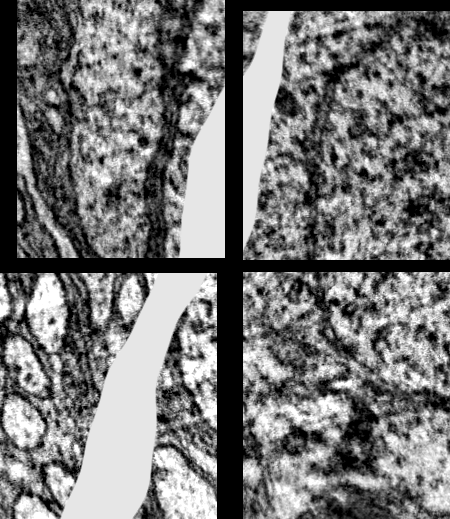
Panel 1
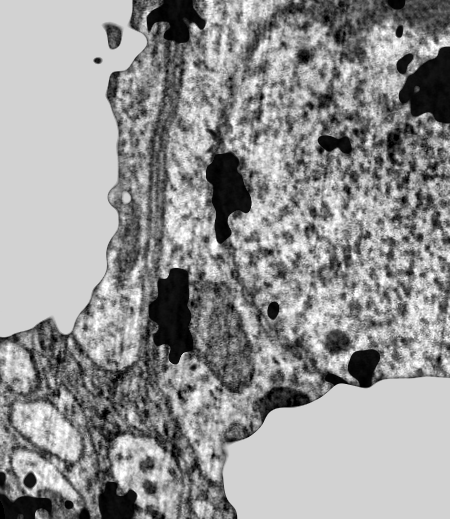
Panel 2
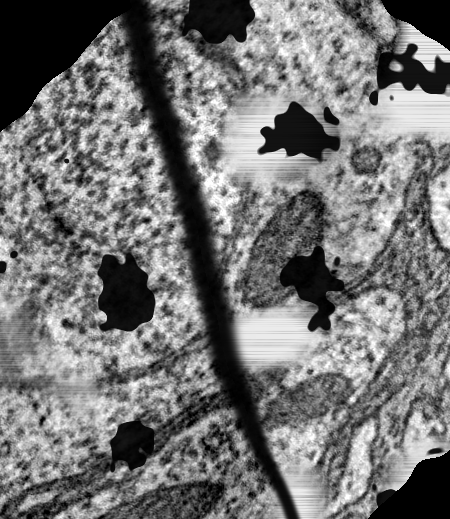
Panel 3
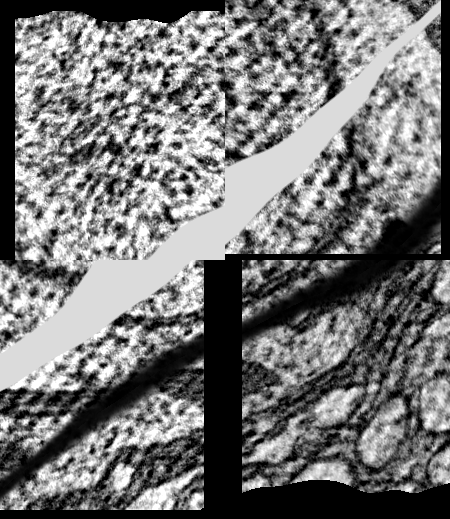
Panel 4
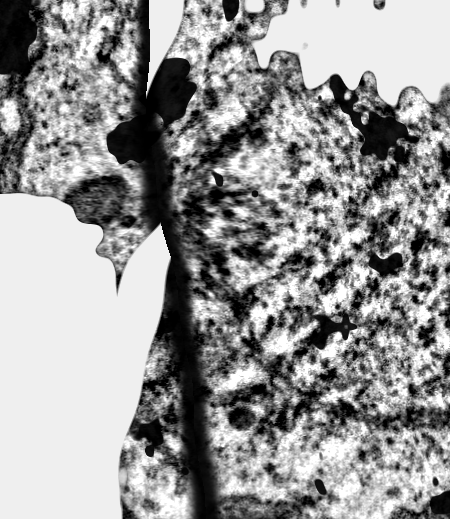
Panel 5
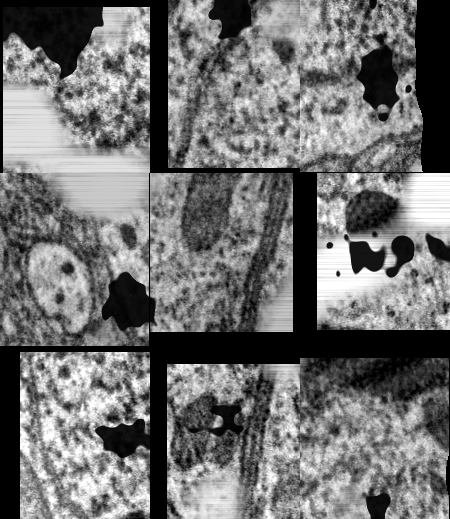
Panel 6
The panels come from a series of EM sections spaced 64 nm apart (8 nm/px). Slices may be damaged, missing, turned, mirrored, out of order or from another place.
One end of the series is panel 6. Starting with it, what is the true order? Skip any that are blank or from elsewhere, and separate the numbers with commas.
6, 2, 3, 4, 5, 1

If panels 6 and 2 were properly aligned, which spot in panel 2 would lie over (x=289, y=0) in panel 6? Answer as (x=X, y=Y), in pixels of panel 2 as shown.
(x=303, y=6)

